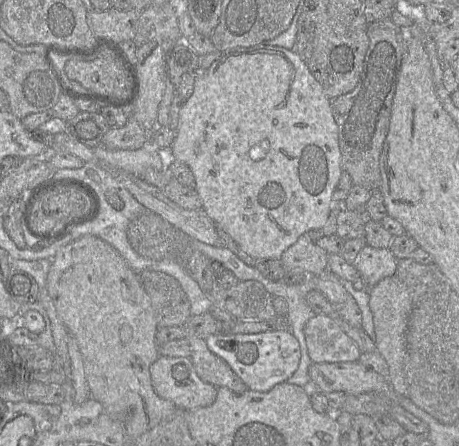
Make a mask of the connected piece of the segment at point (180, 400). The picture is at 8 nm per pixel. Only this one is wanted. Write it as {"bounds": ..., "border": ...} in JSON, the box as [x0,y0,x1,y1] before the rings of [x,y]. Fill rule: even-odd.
{"bounds":[150,355,217,411],"border":[[[160,355],[151,364],[150,376],[153,389],[163,399],[171,401],[179,410],[190,411],[208,407],[217,397],[217,387],[203,382],[197,375],[190,357],[168,357]]]}

